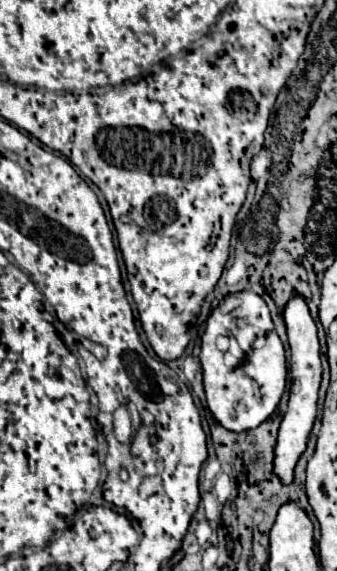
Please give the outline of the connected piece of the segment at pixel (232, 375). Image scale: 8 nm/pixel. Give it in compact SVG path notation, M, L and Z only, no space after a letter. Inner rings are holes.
M242 293L242 317L252 317L252 325L260 329L260 339L264 339L264 347L254 349L252 357L240 363L238 367L228 369L224 363L224 353L218 351L214 345L216 331L214 317L210 317L206 333L202 335L202 353L200 353L208 409L222 427L236 433L256 429L276 411L286 387L288 374L284 345L274 329L274 323L262 297L258 297L256 293Z

